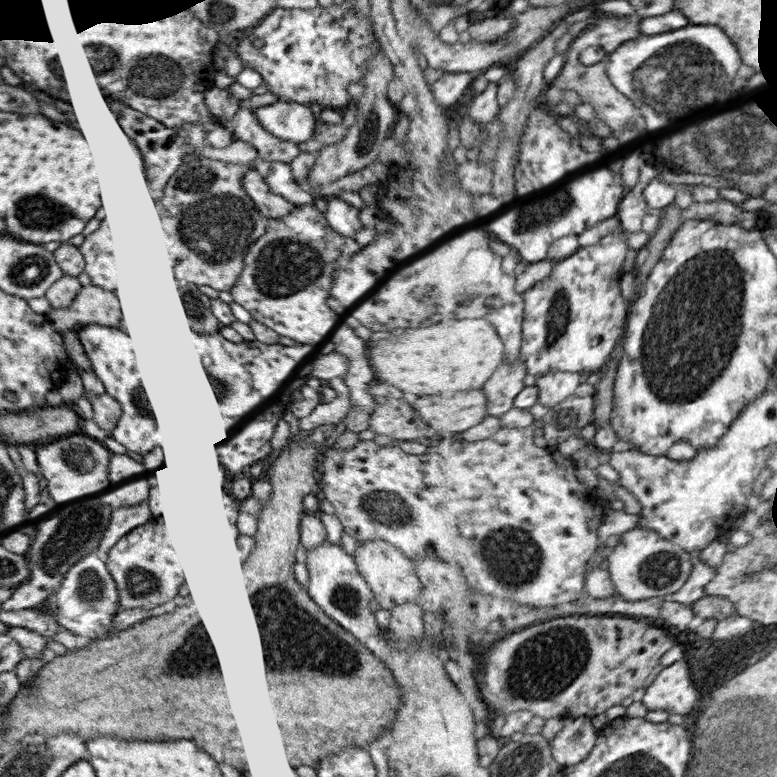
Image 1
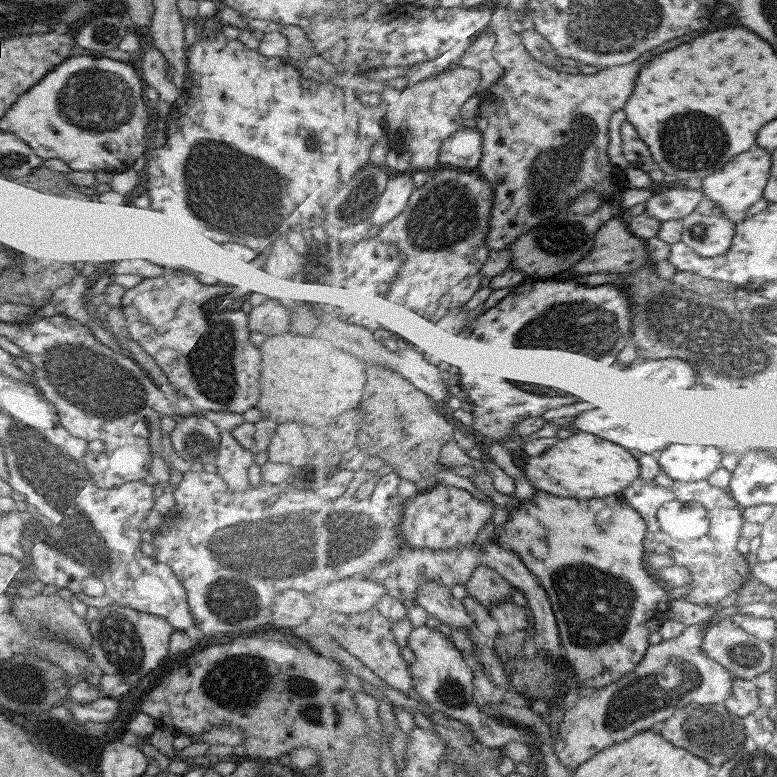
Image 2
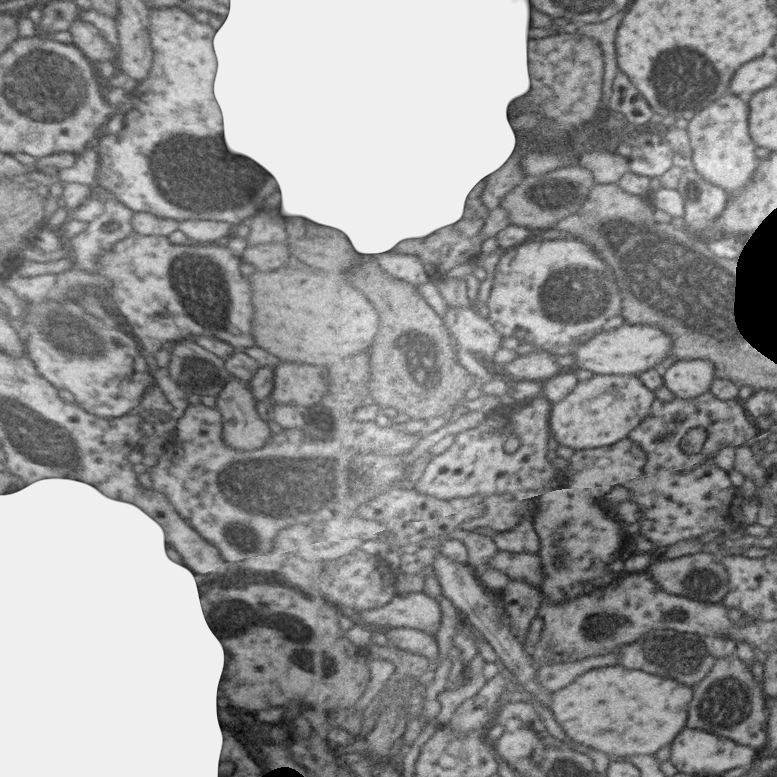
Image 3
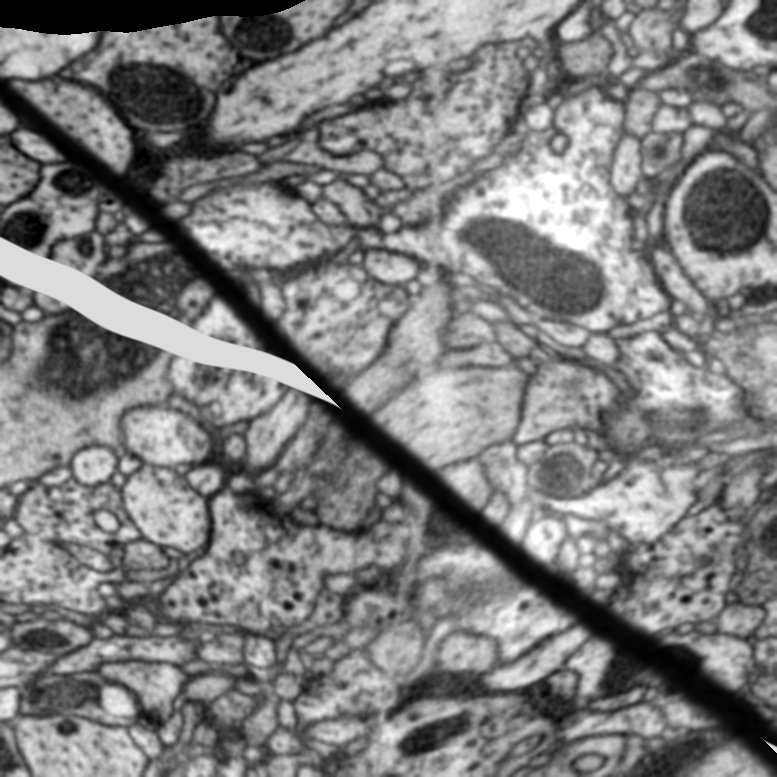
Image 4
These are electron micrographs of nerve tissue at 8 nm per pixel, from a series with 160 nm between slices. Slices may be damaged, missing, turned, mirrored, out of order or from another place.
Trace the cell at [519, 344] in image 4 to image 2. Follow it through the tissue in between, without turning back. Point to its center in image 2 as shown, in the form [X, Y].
[282, 259]

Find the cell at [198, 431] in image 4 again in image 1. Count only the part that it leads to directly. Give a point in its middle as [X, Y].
[76, 474]

